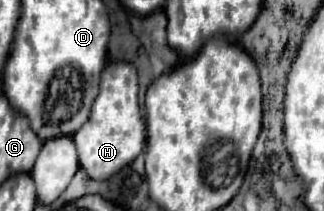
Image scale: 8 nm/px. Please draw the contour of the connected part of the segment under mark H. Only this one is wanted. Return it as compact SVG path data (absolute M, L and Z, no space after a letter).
M109 63L101 73L99 95L93 103L89 121L73 135L77 145L79 165L91 179L105 181L119 173L125 165L133 163L145 147L145 123L137 101L137 71L131 63Z

